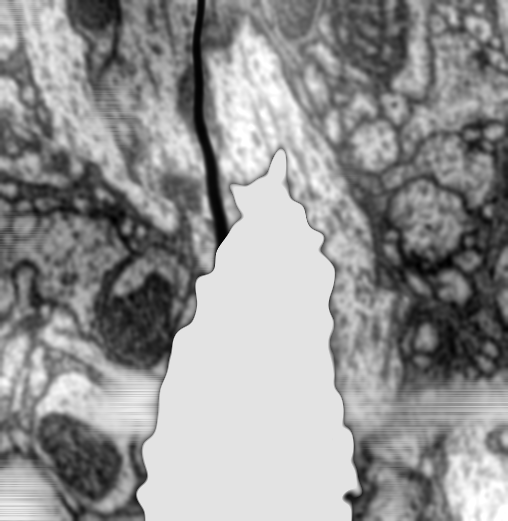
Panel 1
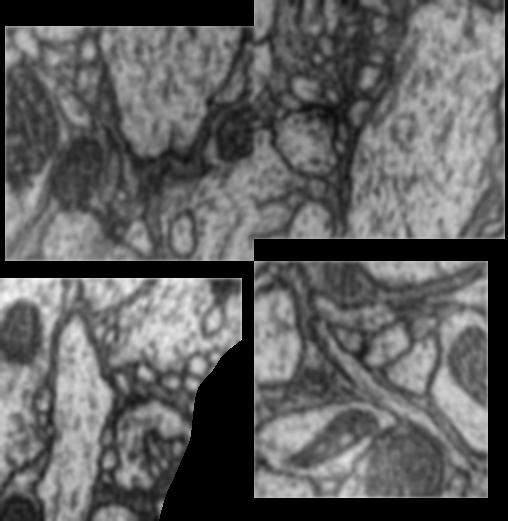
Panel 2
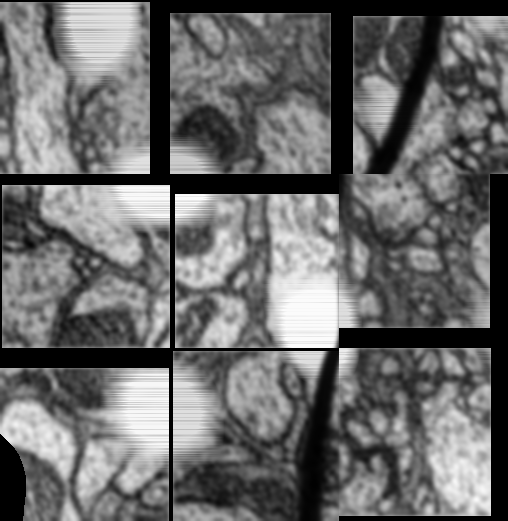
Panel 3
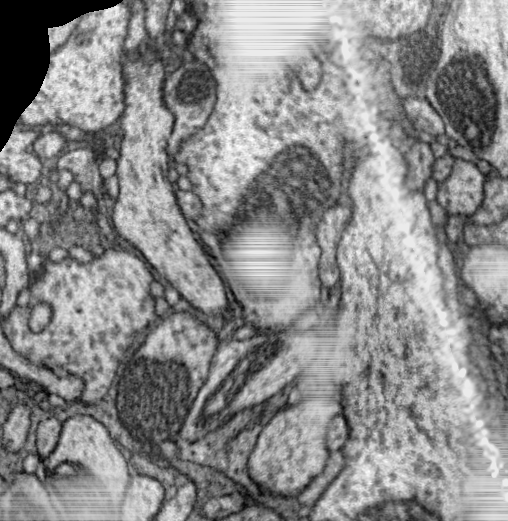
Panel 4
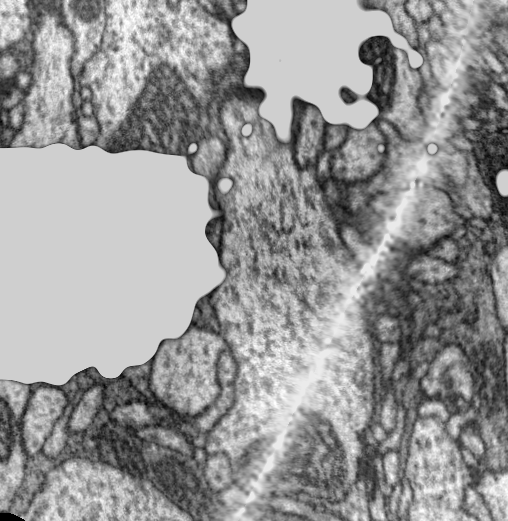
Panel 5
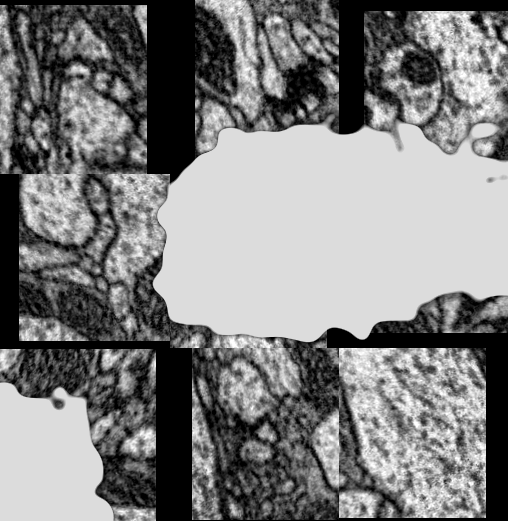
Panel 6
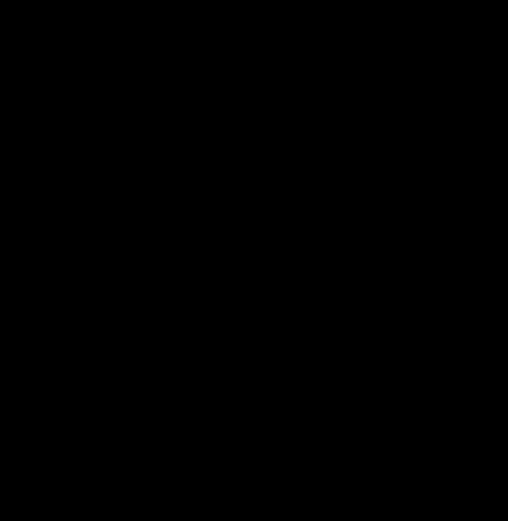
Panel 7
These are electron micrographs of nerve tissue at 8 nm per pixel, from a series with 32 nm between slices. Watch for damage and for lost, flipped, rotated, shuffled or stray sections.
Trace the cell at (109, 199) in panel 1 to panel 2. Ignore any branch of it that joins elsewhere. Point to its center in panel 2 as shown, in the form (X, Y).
(119, 378)

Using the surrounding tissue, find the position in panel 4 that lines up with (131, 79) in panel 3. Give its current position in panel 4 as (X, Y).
(234, 120)

